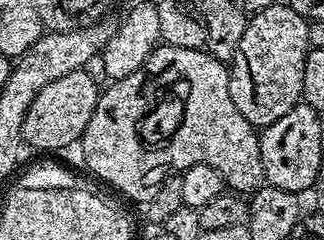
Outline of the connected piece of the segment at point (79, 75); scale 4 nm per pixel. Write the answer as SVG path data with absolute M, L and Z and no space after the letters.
M83 69L58 76L58 80L46 84L46 88L34 96L34 104L30 104L24 121L25 143L29 142L36 150L64 150L79 143L86 132L86 124L90 124L90 116L94 115L102 91L101 84L96 83L88 73L87 69Z

